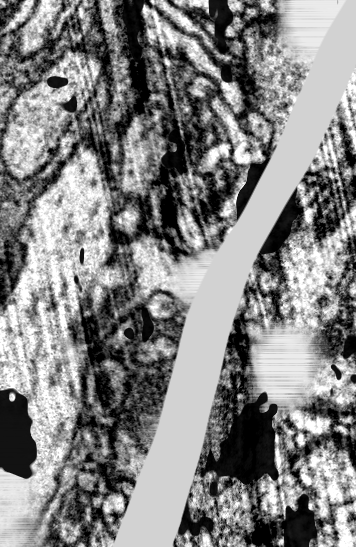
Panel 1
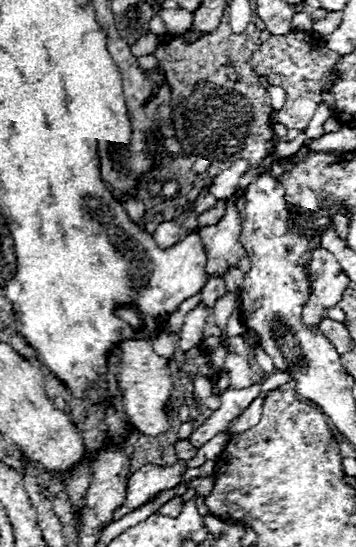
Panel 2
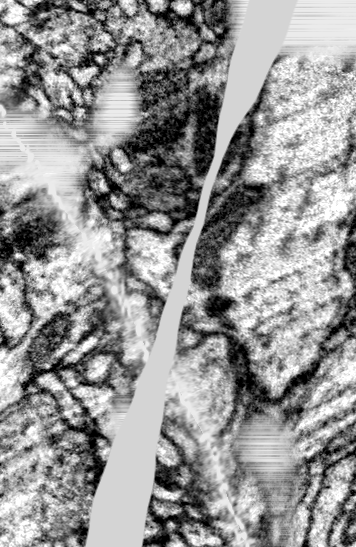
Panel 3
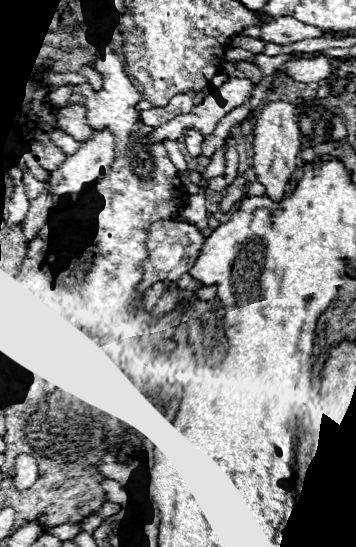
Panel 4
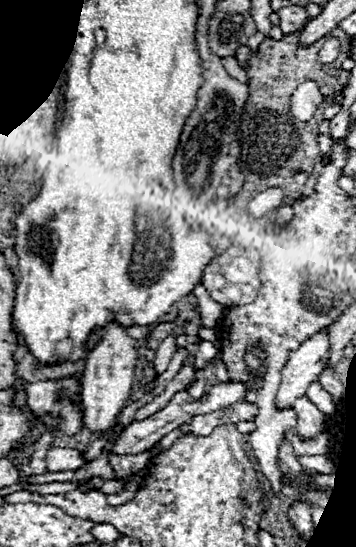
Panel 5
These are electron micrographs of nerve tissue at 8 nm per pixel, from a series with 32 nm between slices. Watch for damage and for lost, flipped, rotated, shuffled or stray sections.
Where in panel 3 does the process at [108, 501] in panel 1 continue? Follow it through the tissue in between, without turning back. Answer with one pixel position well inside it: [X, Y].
[183, 7]

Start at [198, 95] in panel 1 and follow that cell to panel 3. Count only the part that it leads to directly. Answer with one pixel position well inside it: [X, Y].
[182, 478]

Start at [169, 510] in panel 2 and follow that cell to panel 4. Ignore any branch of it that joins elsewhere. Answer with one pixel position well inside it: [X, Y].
[285, 30]

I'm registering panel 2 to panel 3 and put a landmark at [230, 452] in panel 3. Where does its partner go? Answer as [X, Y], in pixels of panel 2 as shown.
[130, 442]

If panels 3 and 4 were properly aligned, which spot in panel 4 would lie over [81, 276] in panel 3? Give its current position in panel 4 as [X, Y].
[144, 217]

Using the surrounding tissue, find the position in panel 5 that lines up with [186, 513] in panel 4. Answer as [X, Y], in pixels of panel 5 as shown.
[161, 41]

